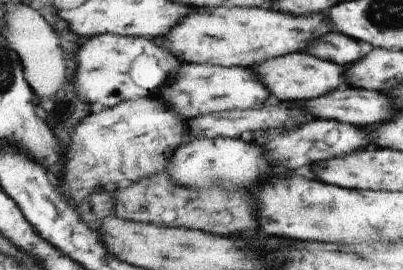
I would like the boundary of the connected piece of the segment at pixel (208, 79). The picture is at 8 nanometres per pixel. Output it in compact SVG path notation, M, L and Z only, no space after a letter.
M183 65L177 73L177 87L175 81L167 83L157 98L169 105L175 113L179 113L185 120L205 115L205 113L221 113L233 109L251 109L265 103L269 91L261 85L251 69L243 67L211 67L211 65Z

